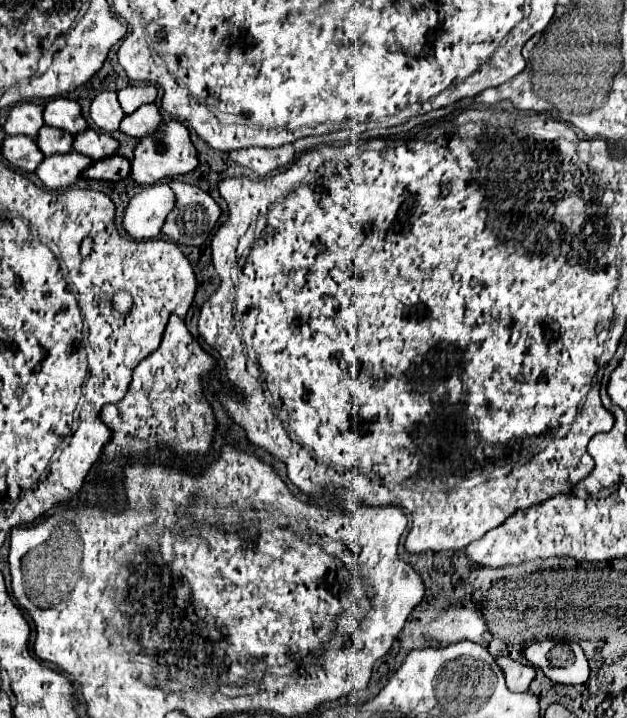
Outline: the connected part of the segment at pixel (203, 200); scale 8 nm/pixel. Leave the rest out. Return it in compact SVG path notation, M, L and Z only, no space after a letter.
M171 180L169 186L177 202L167 214L161 234L183 246L201 246L221 216L217 202L201 188L185 182Z

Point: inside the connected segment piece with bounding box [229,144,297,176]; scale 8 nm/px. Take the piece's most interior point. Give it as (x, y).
(261, 160)

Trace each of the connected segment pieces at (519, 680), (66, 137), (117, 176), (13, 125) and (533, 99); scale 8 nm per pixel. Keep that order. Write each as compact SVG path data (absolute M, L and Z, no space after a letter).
M499 656L495 662L503 670L507 688L511 692L527 692L529 690L529 684L535 678L535 668L533 666L519 664L519 662L515 662L511 658L503 658L503 656Z
M43 126L39 130L39 136L35 138L37 148L45 156L69 152L71 150L71 142L73 142L73 136L71 134L65 134L63 130L57 130L57 128L51 128L51 126Z
M119 154L107 156L103 160L95 160L87 170L83 170L81 176L91 178L91 180L117 182L117 180L123 180L129 176L129 160L119 156Z
M19 102L11 108L5 124L3 124L3 130L5 134L9 136L15 136L15 134L23 134L23 136L29 136L29 138L35 138L37 136L37 130L43 126L43 120L41 120L41 104L35 104L35 102Z
M523 70L521 74L517 74L515 78L511 78L505 84L501 84L499 88L485 90L475 100L481 104L499 104L501 100L509 100L517 110L525 110L525 112L549 110L549 102L545 102L545 98L537 98L537 94L533 94L533 86L531 86L529 78L531 78L529 70Z

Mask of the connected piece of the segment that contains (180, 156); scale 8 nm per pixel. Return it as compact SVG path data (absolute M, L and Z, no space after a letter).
M171 120L171 122L163 122L155 132L151 132L139 140L139 144L133 152L133 160L131 160L131 178L137 184L155 184L169 176L187 174L195 166L197 166L197 152L191 144L189 130L181 122Z

